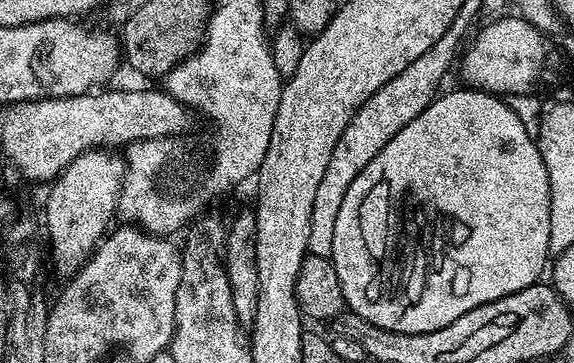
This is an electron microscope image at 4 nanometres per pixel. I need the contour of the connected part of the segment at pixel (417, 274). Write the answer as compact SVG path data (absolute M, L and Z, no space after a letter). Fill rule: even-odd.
M442 92L420 115L400 129L348 186L339 213L336 214L329 259L334 261L347 309L366 319L372 326L382 327L384 330L424 334L448 326L478 306L496 302L506 295L516 294L525 287L539 283L543 279L542 271L545 268L547 271L551 256L550 179L531 129L529 132L525 122L504 101L497 100L486 92Z

